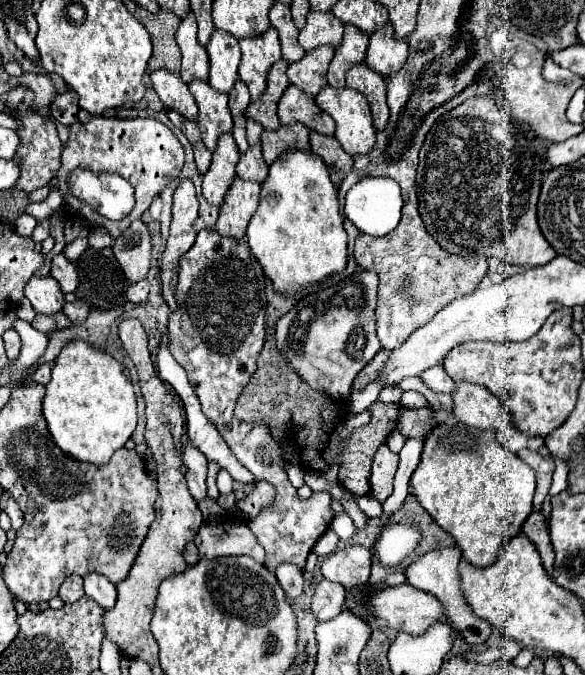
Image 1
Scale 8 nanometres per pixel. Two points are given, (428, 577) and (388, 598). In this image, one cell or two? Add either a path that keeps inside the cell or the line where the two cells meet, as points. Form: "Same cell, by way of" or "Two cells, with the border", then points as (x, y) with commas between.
Two cells, with the border (407, 582), (409, 585), (421, 591), (431, 593), (431, 595), (439, 599), (443, 603), (444, 614), (447, 614), (448, 621)

